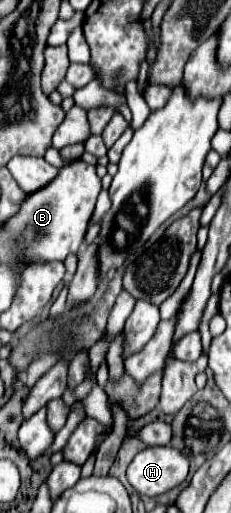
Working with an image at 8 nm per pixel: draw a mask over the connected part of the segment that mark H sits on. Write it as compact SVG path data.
M148 446L134 456L126 478L138 494L160 496L188 476L188 458L172 446Z

